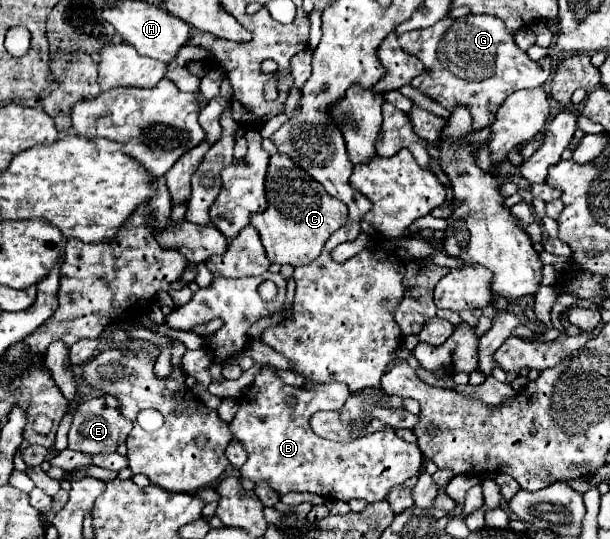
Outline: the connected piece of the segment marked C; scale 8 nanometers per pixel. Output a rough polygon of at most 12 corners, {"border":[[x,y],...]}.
{"border":[[288,154],[252,214],[270,262],[308,264],[348,208]]}

